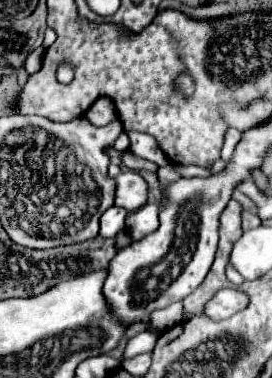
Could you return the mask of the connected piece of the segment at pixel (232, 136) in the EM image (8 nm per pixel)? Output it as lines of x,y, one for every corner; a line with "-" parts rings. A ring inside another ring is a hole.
229,128
229,130
227,130
225,142
223,142
223,150
221,150
221,158
223,158
225,162
229,162
231,154
233,154
233,148
235,148
235,144
239,142
239,138
241,138
241,132
239,132
239,130
235,130
235,128

